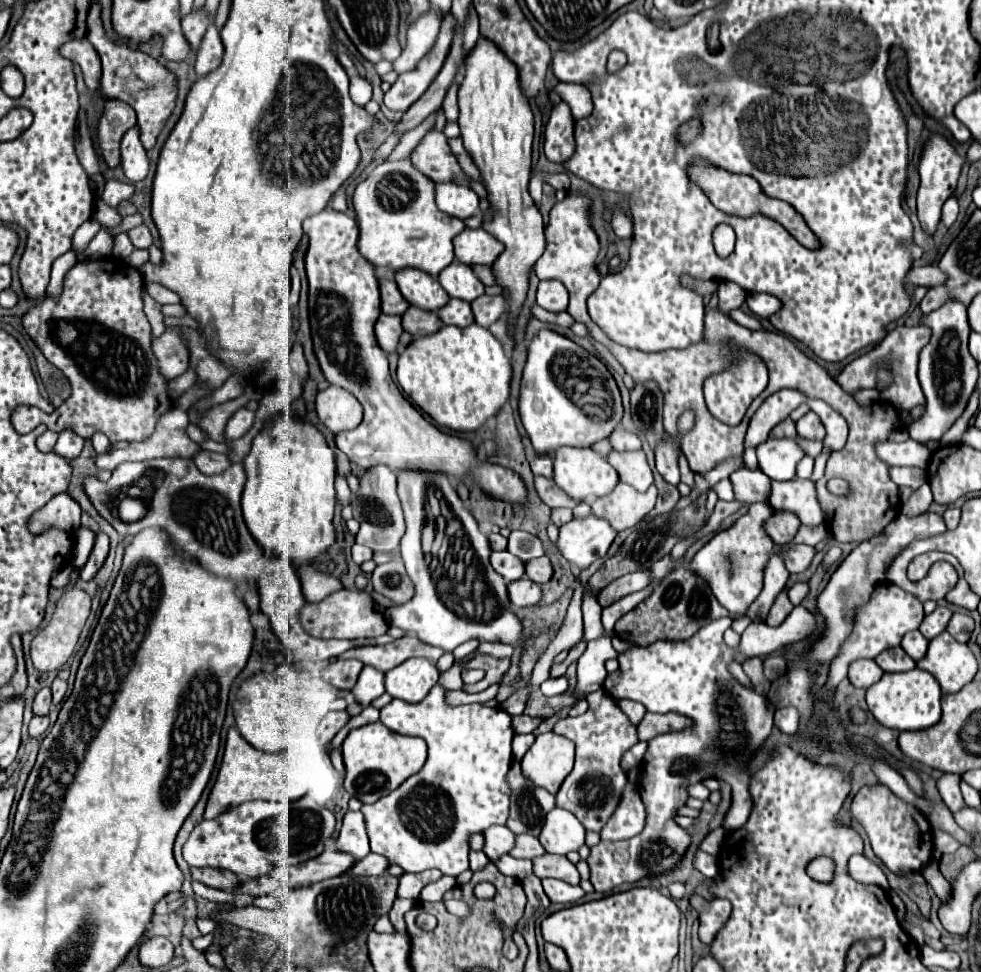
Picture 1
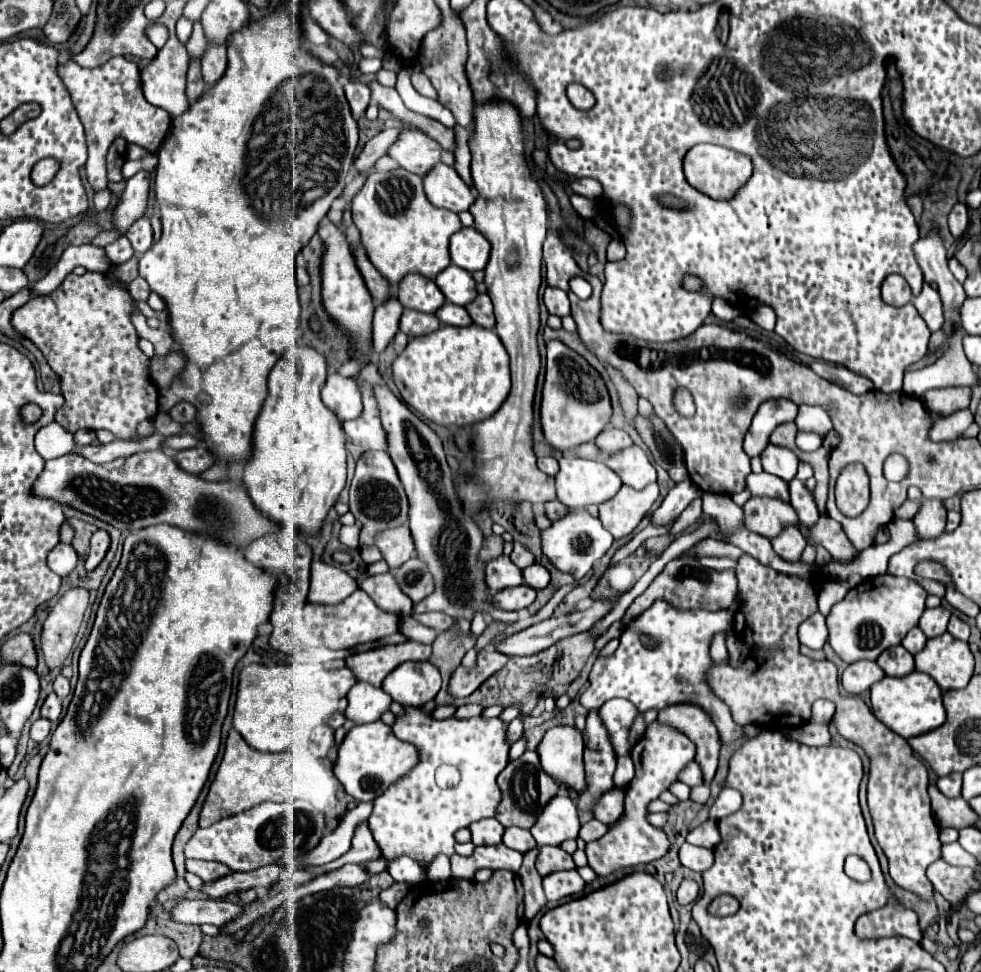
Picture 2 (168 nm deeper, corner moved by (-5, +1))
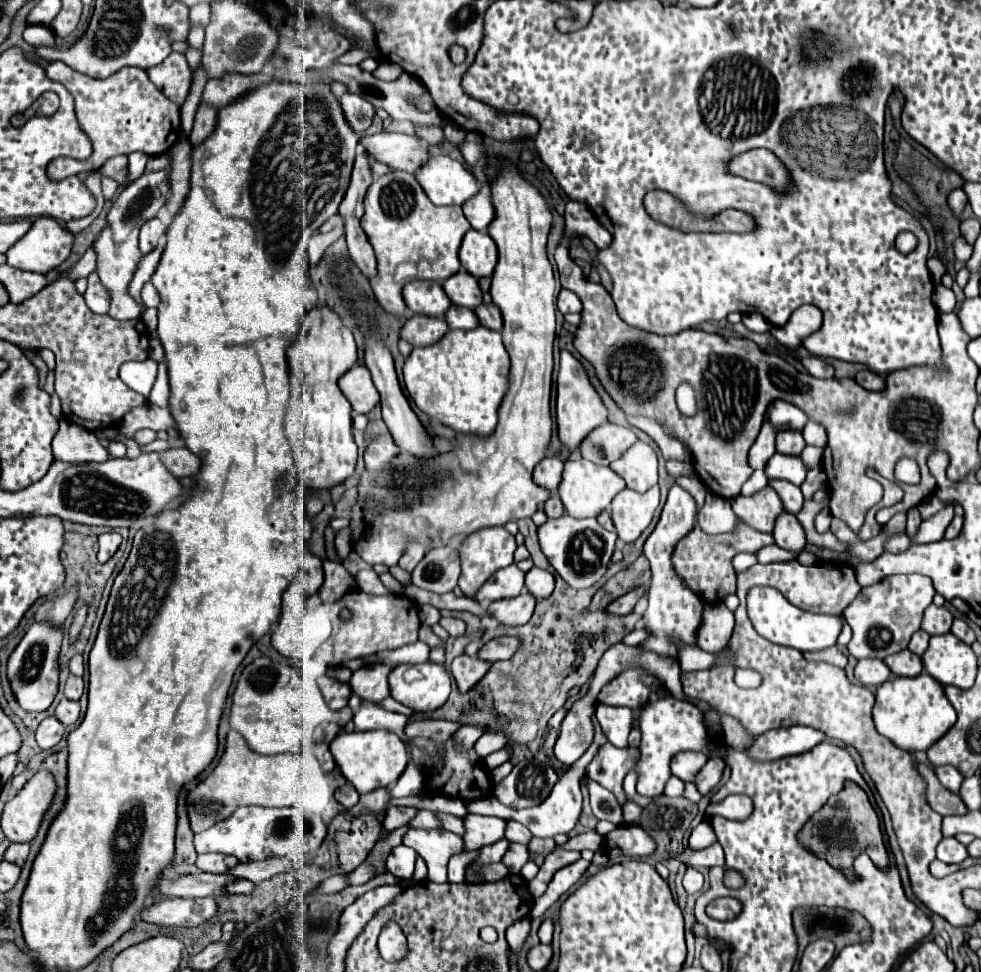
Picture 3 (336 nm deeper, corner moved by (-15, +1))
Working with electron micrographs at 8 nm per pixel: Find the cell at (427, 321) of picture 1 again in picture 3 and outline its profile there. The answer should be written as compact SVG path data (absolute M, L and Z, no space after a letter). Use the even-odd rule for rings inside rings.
M413 316L401 328L401 338L411 346L429 346L435 344L449 330L443 318L429 316Z

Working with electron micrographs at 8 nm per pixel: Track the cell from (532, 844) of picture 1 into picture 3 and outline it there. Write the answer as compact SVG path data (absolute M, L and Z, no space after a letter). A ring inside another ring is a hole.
M511 820L511 822L507 822L507 828L505 828L505 838L507 838L509 842L529 844L529 840L531 840L531 832L529 832L523 824L519 824L519 822Z

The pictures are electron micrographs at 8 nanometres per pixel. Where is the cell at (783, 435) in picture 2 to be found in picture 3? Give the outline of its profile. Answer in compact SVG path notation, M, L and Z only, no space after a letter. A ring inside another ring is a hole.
M783 430L777 434L777 452L783 452L787 456L797 456L805 448L805 440L801 432L797 430Z

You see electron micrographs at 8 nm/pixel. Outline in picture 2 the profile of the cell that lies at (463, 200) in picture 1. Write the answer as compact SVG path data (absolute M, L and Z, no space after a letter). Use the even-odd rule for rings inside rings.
M437 164L425 178L423 178L425 194L429 202L437 208L451 210L455 214L465 212L475 202L471 188L461 180L455 168L445 164Z

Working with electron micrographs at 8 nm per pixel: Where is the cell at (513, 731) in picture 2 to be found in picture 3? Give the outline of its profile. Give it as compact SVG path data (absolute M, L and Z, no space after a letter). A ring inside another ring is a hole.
M505 746L501 750L498 750L483 759L483 764L485 763L488 771L492 771L494 768L509 760L510 756L511 748L509 746Z

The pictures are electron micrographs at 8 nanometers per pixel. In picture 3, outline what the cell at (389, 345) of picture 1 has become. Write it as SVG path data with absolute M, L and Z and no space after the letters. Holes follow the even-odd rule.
M393 170L385 176L373 180L365 194L365 214L361 218L361 228L369 238L377 258L377 276L369 280L371 290L379 304L395 314L405 314L405 302L401 288L407 280L395 280L395 268L403 262L411 262L419 268L419 278L441 282L459 272L459 246L465 232L471 228L463 216L461 206L435 206L425 196L423 188L409 172Z

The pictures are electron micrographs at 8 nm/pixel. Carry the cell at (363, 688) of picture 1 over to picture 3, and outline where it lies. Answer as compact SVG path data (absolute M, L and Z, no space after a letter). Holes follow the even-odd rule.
M371 702L361 704L359 712L353 716L353 722L355 722L355 730L389 730L405 738L403 730L407 726L407 716L387 712Z

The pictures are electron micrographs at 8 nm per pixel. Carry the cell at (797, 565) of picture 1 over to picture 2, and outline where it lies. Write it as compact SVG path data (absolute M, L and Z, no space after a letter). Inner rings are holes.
M789 526L781 532L781 536L773 538L771 540L771 546L773 550L783 558L783 560L789 560L789 562L799 562L801 560L801 554L807 546L807 540L805 536L799 532L797 526Z

